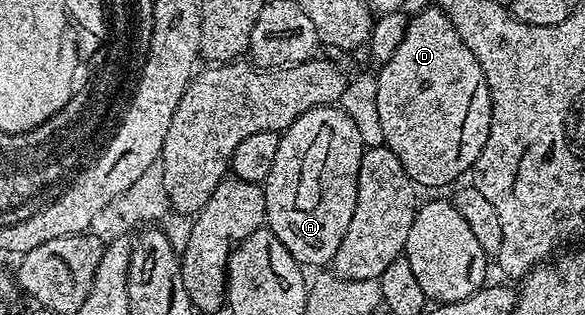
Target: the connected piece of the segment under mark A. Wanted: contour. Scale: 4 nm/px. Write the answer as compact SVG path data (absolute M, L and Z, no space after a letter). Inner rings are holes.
M338 104L318 105L305 111L288 129L282 130L277 143L277 155L273 155L273 167L269 167L267 180L262 182L265 195L266 228L271 230L304 267L323 267L334 262L337 251L345 239L349 219L353 219L353 207L357 207L357 179L365 146L353 119Z

